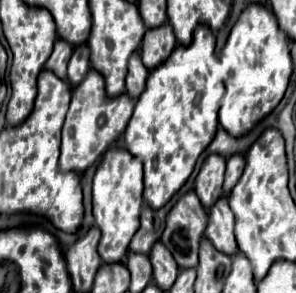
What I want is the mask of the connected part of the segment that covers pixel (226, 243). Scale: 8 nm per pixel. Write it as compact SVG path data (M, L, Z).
M224 195L210 207L210 221L204 235L218 251L226 255L238 253L238 245L234 239L234 213L228 207L228 199Z

